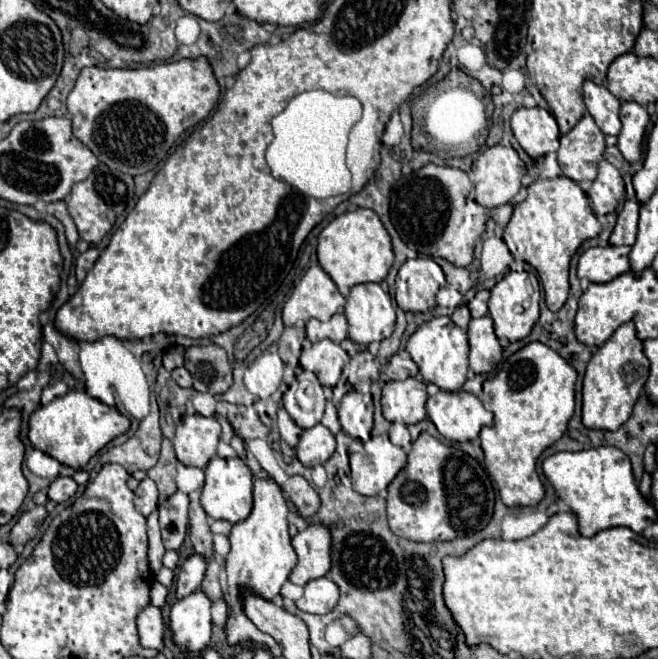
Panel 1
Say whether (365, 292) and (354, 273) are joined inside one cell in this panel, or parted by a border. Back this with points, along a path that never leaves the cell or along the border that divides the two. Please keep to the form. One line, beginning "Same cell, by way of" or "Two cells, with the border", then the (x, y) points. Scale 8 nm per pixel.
Two cells, with the border (346, 296), (349, 295), (349, 292), (352, 290), (352, 287), (354, 287), (354, 285), (371, 282), (380, 284)

